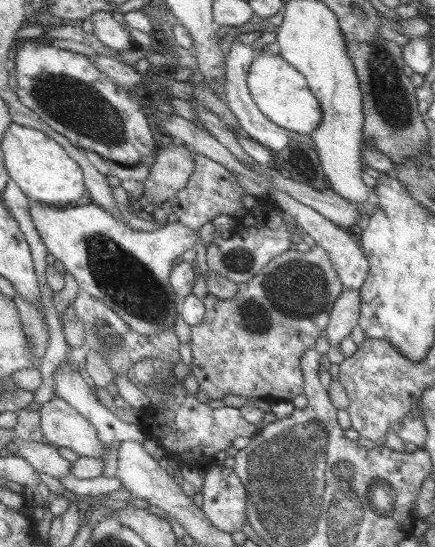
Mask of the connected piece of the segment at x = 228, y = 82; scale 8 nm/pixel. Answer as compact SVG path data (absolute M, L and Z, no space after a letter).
M231 42L224 48L229 52L227 52L227 56L225 56L222 69L222 85L223 88L225 88L223 102L235 116L235 119L241 128L241 134L271 152L281 151L283 148L289 146L289 143L293 142L297 144L305 144L313 148L313 143L311 143L311 139L307 136L299 136L298 134L286 131L281 127L277 127L277 125L274 125L271 121L267 121L267 119L257 111L257 107L253 105L246 84L247 72L250 63L253 61L255 56L254 50L251 49L251 46L246 44L233 44L233 42Z

